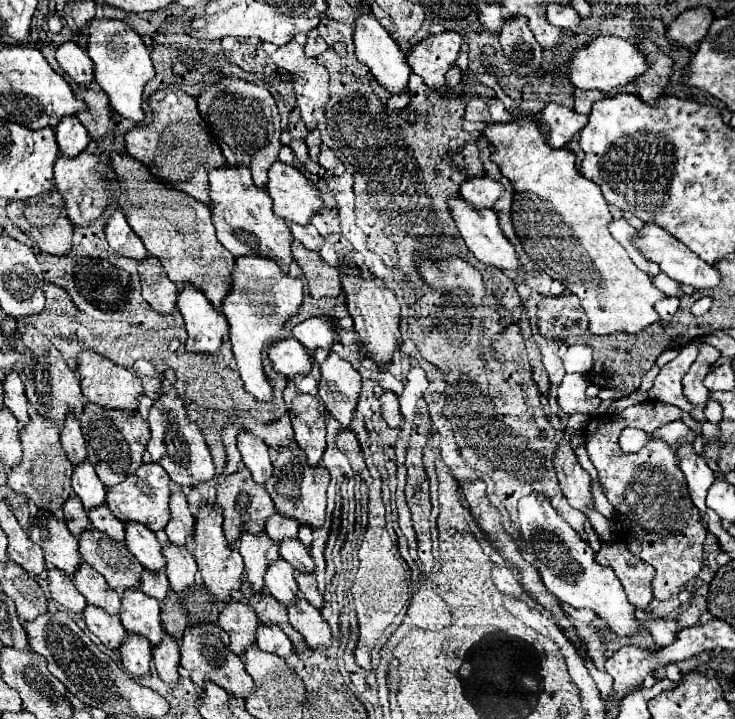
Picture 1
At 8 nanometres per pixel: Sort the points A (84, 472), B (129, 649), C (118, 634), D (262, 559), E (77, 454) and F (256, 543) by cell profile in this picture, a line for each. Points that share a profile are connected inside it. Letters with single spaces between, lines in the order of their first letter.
A
B
C
D F
E

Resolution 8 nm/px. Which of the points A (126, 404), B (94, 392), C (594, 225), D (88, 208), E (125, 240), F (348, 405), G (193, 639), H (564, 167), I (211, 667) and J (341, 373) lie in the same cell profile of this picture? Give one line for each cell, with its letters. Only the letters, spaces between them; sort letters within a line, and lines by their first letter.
A B
C H
D
E
F J
G I

